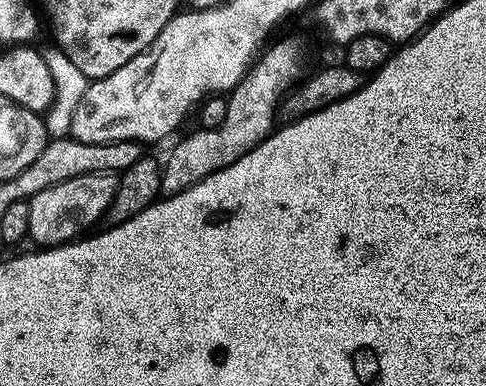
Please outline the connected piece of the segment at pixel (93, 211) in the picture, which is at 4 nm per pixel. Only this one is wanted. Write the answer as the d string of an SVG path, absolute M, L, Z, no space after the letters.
M97 173L88 175L80 179L72 179L68 183L60 183L54 189L40 191L40 195L31 197L29 200L29 240L35 241L38 247L61 247L75 239L81 238L98 220L102 221L107 216L109 209L114 203L114 197L117 194L119 178L115 174Z

